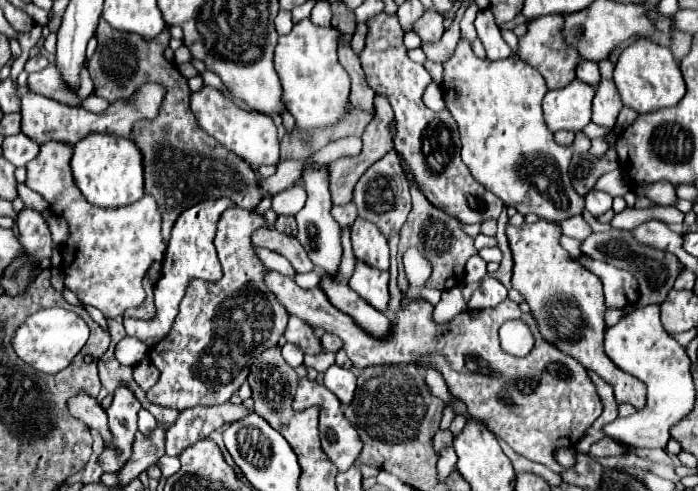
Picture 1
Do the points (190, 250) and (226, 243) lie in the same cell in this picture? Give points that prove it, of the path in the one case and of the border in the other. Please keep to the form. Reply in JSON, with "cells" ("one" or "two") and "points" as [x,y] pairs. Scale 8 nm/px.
{"cells":"two","points":[[222,272],[221,261],[219,260],[218,252],[216,251],[216,246],[214,245],[214,239],[217,234],[217,226],[221,217]]}

